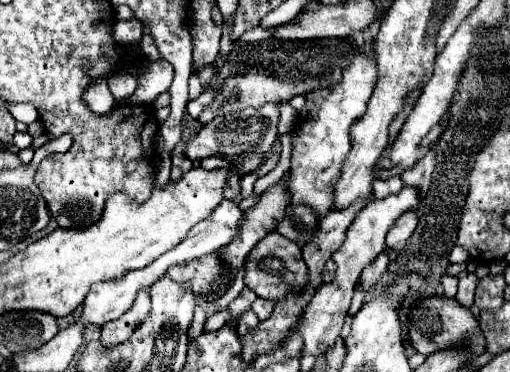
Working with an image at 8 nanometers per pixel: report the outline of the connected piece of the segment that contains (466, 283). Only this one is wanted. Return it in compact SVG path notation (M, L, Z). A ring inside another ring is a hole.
M468 273L466 277L460 279L458 283L458 293L456 293L456 299L460 305L464 307L472 307L474 305L474 291L476 291L476 283L478 283L478 277L474 273Z

